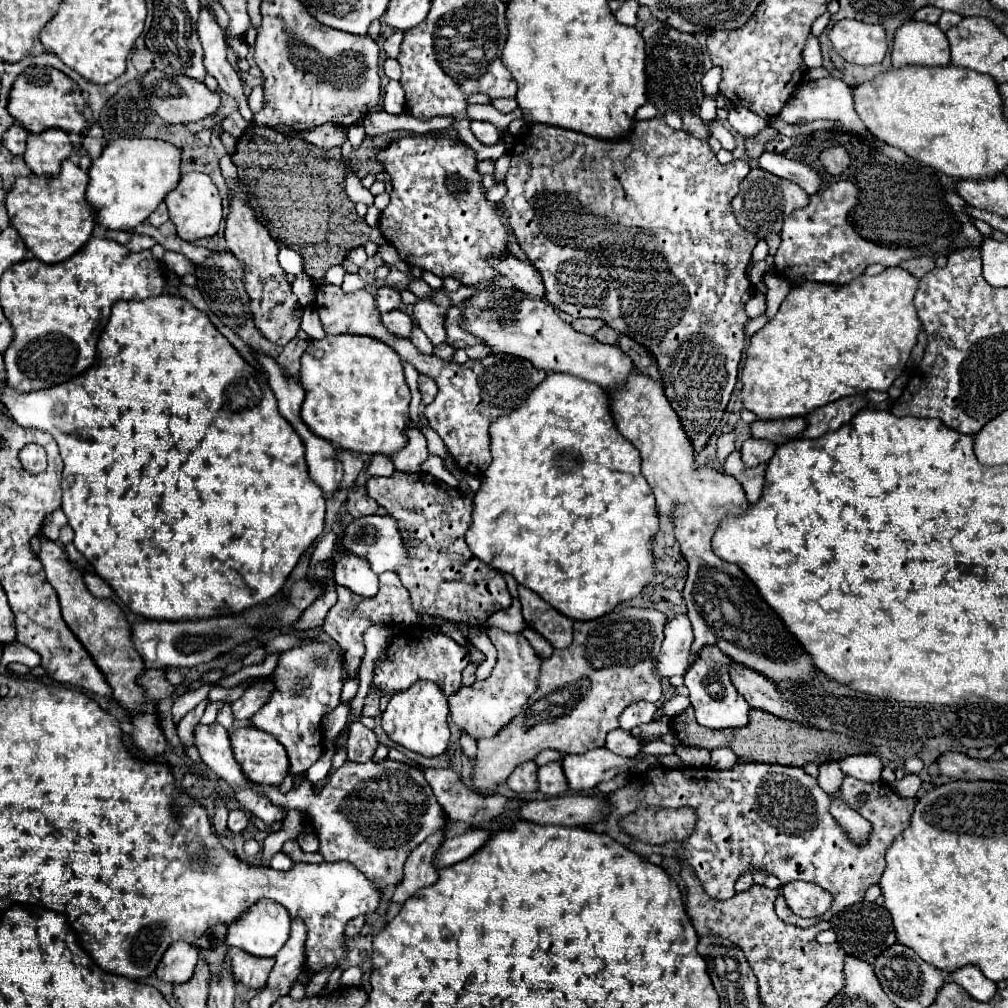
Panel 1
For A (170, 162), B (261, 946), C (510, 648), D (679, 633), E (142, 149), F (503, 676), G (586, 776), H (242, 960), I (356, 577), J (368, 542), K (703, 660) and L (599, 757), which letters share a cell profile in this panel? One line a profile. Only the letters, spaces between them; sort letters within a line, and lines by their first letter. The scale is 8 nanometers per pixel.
A E
B
C F
D
G L
H
I
J
K

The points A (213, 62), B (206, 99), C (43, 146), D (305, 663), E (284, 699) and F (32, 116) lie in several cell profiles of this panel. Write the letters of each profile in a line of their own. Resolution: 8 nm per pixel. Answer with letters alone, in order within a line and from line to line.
A
B
C
D E
F

